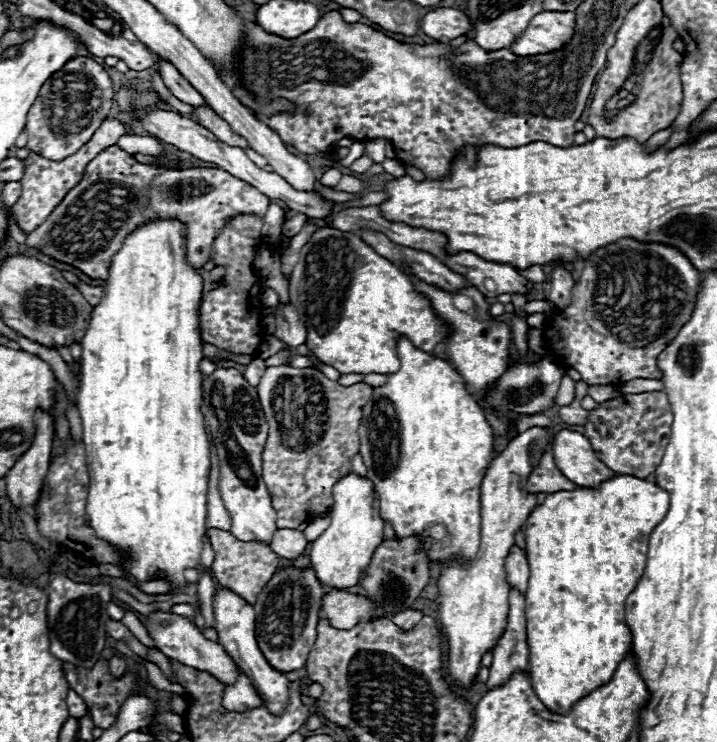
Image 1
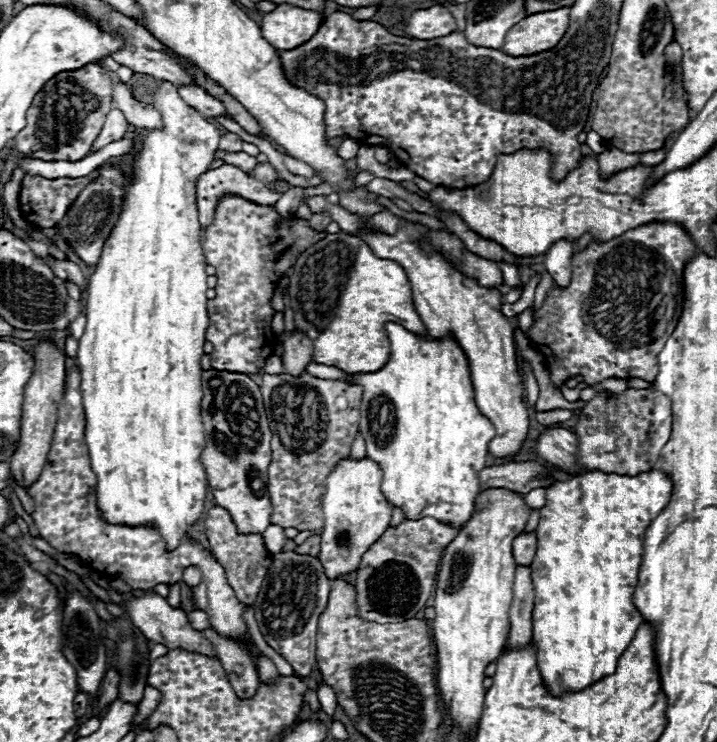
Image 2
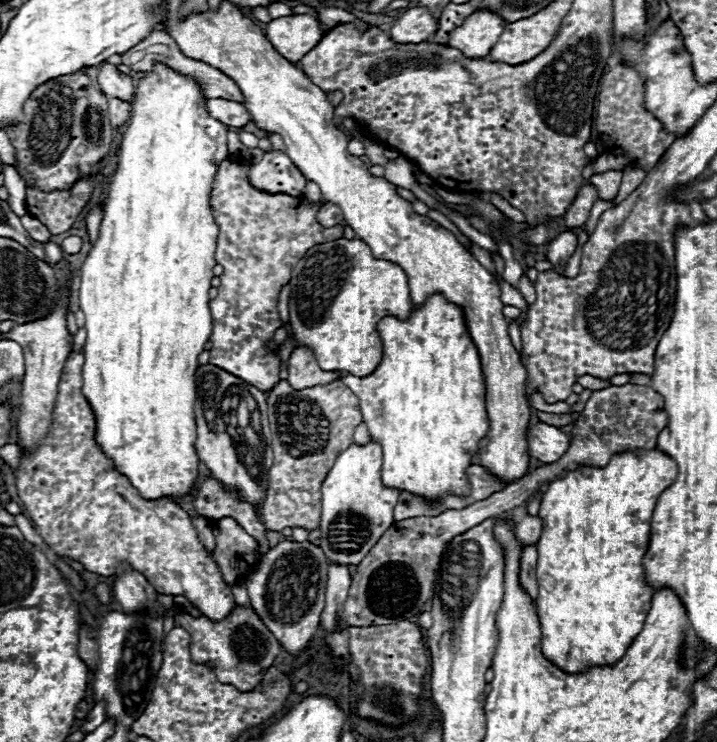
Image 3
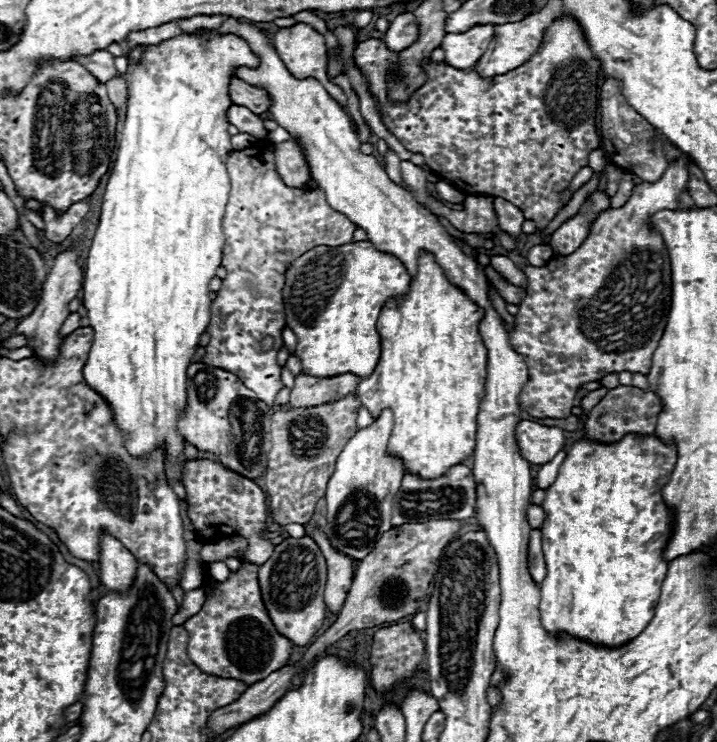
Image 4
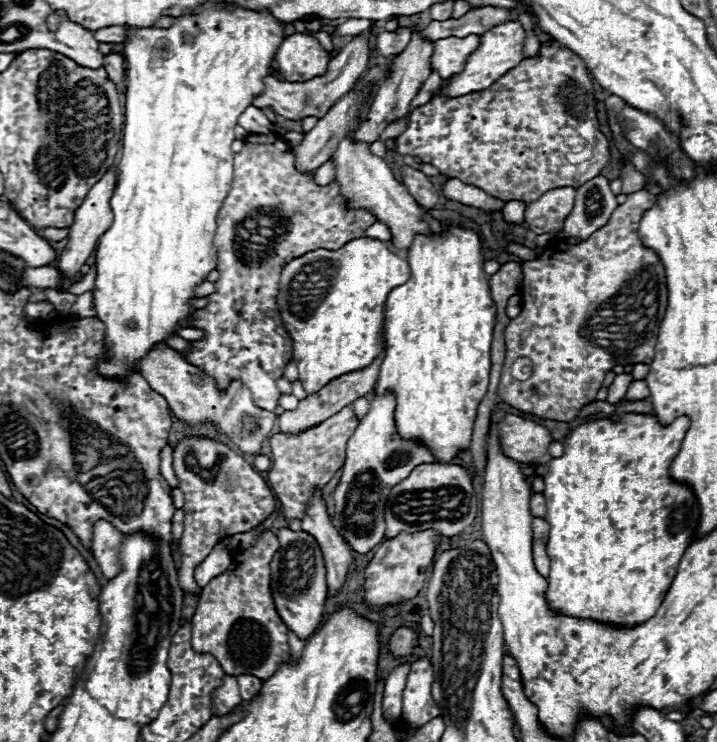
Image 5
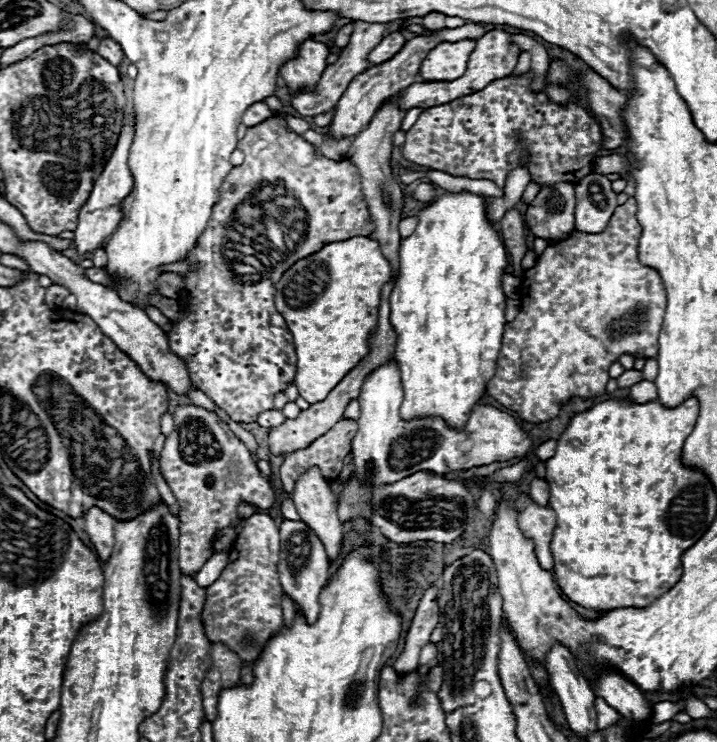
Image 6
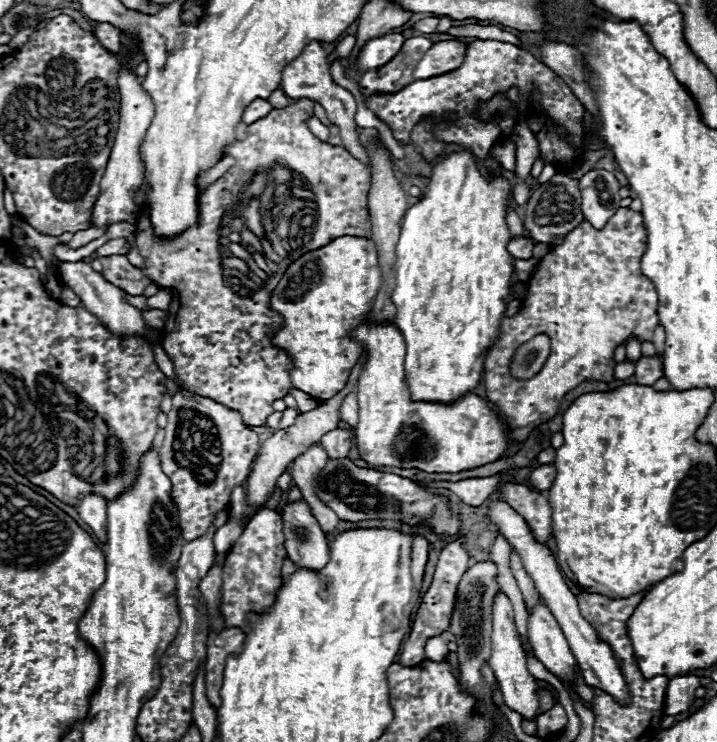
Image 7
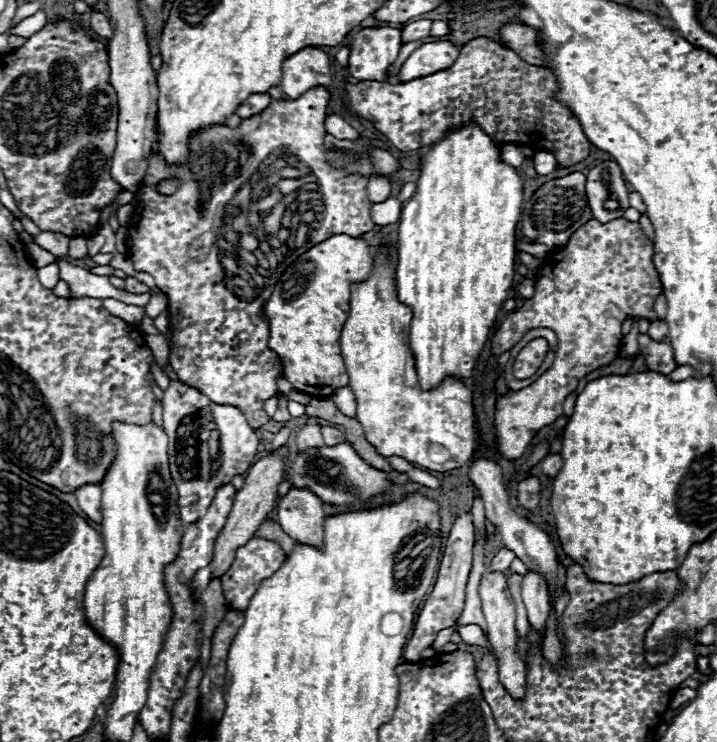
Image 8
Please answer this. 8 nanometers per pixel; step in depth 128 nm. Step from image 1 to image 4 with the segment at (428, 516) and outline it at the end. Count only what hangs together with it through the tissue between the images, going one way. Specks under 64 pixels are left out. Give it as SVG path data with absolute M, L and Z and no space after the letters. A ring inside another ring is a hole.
M426 250L418 256L416 276L412 278L408 292L400 298L388 300L380 312L376 328L382 342L382 354L374 372L358 384L356 396L374 418L378 418L384 408L392 408L394 428L388 440L388 452L404 460L406 474L438 478L450 466L460 464L474 452L478 430L476 416L488 374L488 350L478 330L482 318L484 310L478 308L478 304L470 300L462 288L454 286L446 278L434 254Z

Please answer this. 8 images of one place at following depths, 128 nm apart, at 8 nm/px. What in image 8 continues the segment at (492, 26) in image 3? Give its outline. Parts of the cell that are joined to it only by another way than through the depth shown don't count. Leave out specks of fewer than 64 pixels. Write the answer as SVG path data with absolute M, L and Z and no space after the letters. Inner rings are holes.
M452 42L422 44L402 64L396 80L410 82L414 78L422 78L422 76L446 70L456 62L456 58L458 58L458 46L454 46Z

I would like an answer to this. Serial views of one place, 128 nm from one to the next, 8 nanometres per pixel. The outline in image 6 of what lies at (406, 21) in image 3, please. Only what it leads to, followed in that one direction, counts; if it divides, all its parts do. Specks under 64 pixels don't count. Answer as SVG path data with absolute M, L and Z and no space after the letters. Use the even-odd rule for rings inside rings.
M392 32L388 36L384 36L368 54L368 62L370 64L382 64L386 60L390 60L394 54L398 54L406 44L406 38L400 32Z

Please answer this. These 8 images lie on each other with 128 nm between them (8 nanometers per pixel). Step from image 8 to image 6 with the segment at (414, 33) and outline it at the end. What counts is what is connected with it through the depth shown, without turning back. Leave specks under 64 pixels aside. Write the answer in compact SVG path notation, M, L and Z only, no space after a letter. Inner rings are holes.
M430 12L430 14L426 14L426 16L422 18L422 26L424 26L426 30L438 30L438 28L442 28L442 14L440 14L440 12Z

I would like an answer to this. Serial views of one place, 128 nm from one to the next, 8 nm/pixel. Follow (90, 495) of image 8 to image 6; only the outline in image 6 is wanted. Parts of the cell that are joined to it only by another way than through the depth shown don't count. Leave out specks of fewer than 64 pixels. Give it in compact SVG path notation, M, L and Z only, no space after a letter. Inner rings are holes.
M88 508L84 512L84 522L96 554L100 560L108 560L114 548L114 518L100 508Z

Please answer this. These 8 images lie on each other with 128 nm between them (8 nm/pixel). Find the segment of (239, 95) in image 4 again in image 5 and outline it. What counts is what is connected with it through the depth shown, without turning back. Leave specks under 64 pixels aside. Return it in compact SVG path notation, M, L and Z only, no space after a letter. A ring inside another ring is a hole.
M372 26L368 30L364 30L366 36L364 34L354 36L338 52L338 56L330 60L324 76L316 76L314 80L308 80L308 82L284 82L284 80L276 80L274 76L268 76L264 80L266 90L258 98L254 98L252 104L258 108L270 106L276 114L290 118L290 120L302 120L304 116L326 116L326 112L334 106L334 102L354 86L354 82L362 76L362 72L368 70L368 66L370 66L370 32L372 32Z

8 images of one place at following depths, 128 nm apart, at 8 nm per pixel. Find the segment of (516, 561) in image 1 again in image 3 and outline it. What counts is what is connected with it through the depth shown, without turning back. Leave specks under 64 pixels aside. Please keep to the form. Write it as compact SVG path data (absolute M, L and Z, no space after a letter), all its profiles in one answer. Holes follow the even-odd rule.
M524 514L520 522L516 524L516 538L522 542L522 546L536 544L542 534L542 518L540 516L530 516Z

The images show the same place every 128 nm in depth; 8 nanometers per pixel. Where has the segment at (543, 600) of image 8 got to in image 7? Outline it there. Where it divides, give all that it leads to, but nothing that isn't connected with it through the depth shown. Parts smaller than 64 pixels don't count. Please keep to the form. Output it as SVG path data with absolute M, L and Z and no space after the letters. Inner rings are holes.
M538 602L528 612L528 638L536 658L558 678L572 680L572 668L576 658L570 652L570 646L544 602Z

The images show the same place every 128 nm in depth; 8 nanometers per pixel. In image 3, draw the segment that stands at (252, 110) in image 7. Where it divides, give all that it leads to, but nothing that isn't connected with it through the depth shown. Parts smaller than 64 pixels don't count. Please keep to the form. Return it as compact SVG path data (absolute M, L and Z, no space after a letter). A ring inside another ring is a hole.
M210 98L208 112L212 118L216 118L222 124L232 126L232 128L244 128L250 122L250 112L240 102L232 102L232 100Z

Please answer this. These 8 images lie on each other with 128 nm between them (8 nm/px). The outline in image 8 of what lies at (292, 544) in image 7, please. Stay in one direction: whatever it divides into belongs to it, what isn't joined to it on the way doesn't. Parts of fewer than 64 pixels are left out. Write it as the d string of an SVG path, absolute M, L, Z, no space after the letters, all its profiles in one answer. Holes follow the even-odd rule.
M290 488L278 502L278 524L300 544L322 548L322 500L308 488Z

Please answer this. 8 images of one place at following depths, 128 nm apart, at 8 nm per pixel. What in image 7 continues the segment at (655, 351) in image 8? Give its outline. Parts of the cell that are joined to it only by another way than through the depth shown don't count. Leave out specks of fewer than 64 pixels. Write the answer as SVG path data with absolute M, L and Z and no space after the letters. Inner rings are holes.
M654 354L654 356L642 356L638 362L636 362L636 382L638 384L654 384L658 378L664 376L664 358Z

